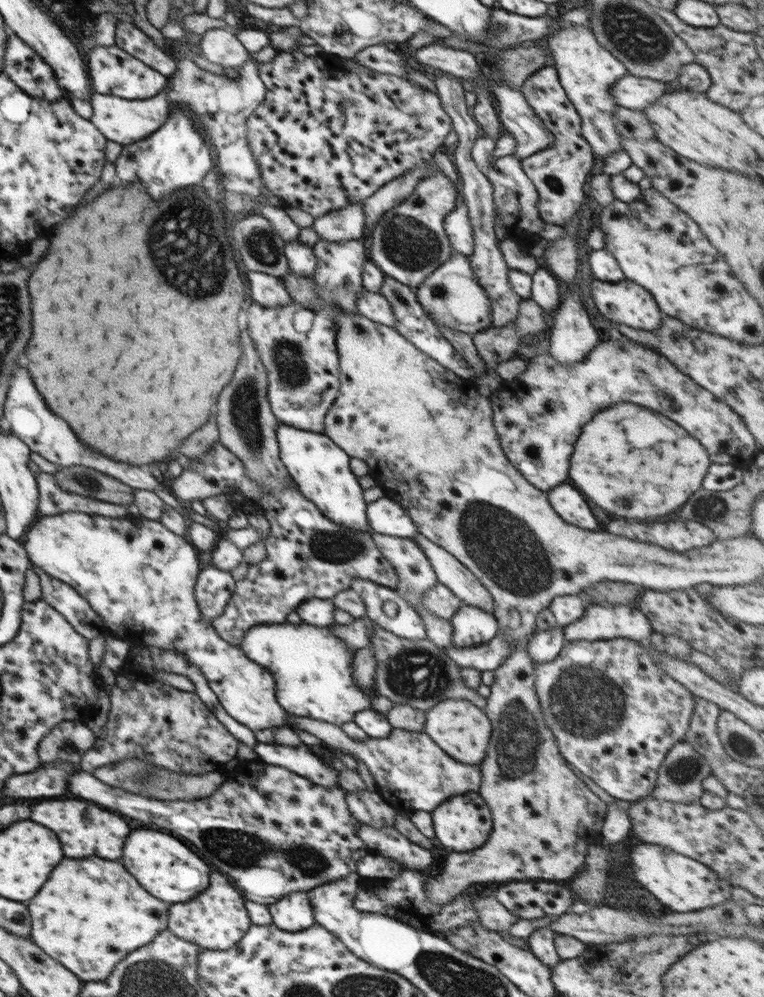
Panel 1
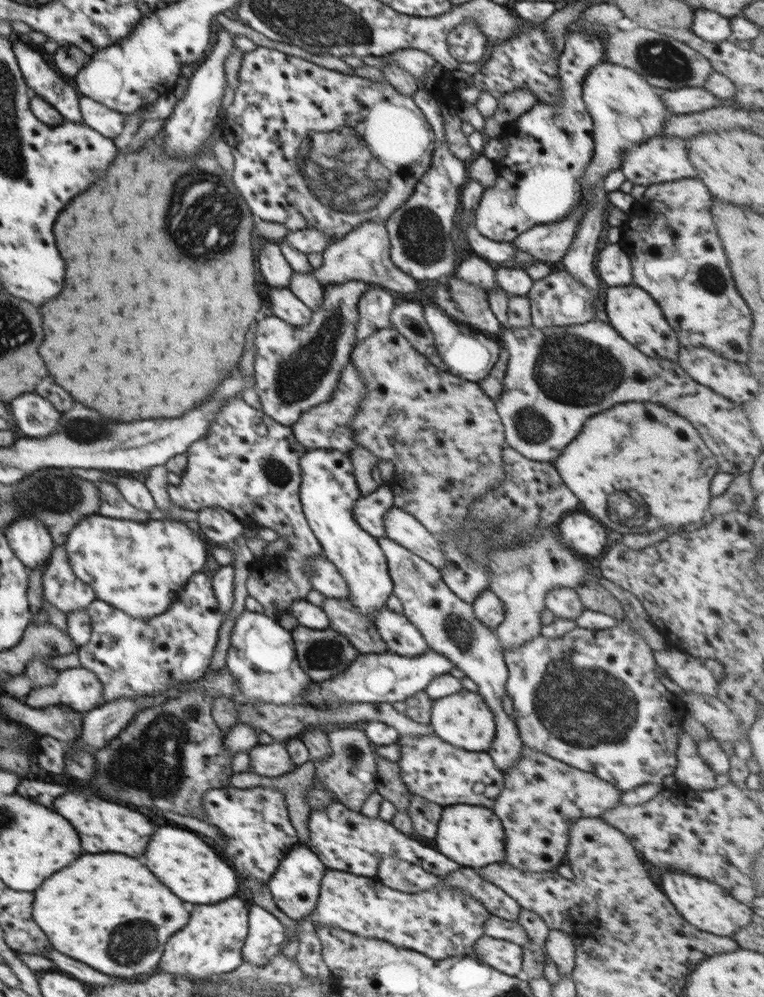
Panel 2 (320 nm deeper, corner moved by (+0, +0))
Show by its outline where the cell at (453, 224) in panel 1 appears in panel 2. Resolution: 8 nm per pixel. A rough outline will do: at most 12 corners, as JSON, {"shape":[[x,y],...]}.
{"shape":[[473,254],[454,275],[488,293],[497,285],[491,262]]}

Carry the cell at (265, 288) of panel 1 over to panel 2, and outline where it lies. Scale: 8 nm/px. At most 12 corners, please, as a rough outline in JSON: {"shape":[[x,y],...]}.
{"shape":[[289,288],[270,290],[273,321],[306,326],[310,310]]}

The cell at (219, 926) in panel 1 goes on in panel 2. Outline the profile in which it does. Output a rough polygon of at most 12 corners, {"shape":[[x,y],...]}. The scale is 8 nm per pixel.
{"shape":[[245,901],[193,905],[159,972],[206,980],[236,971]]}

